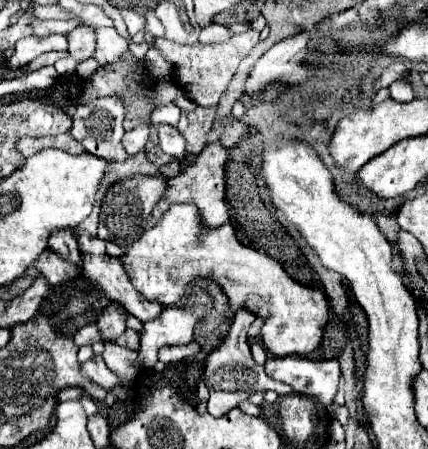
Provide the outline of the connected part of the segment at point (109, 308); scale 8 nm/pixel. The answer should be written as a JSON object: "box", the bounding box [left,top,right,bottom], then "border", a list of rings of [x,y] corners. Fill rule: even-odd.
{"box":[97,302,127,342],"border":[[[115,302],[107,304],[103,308],[103,312],[99,314],[99,318],[97,318],[103,340],[109,342],[109,340],[121,336],[125,332],[125,328],[127,328],[125,322],[127,322],[127,310],[121,304],[115,304]]]}

